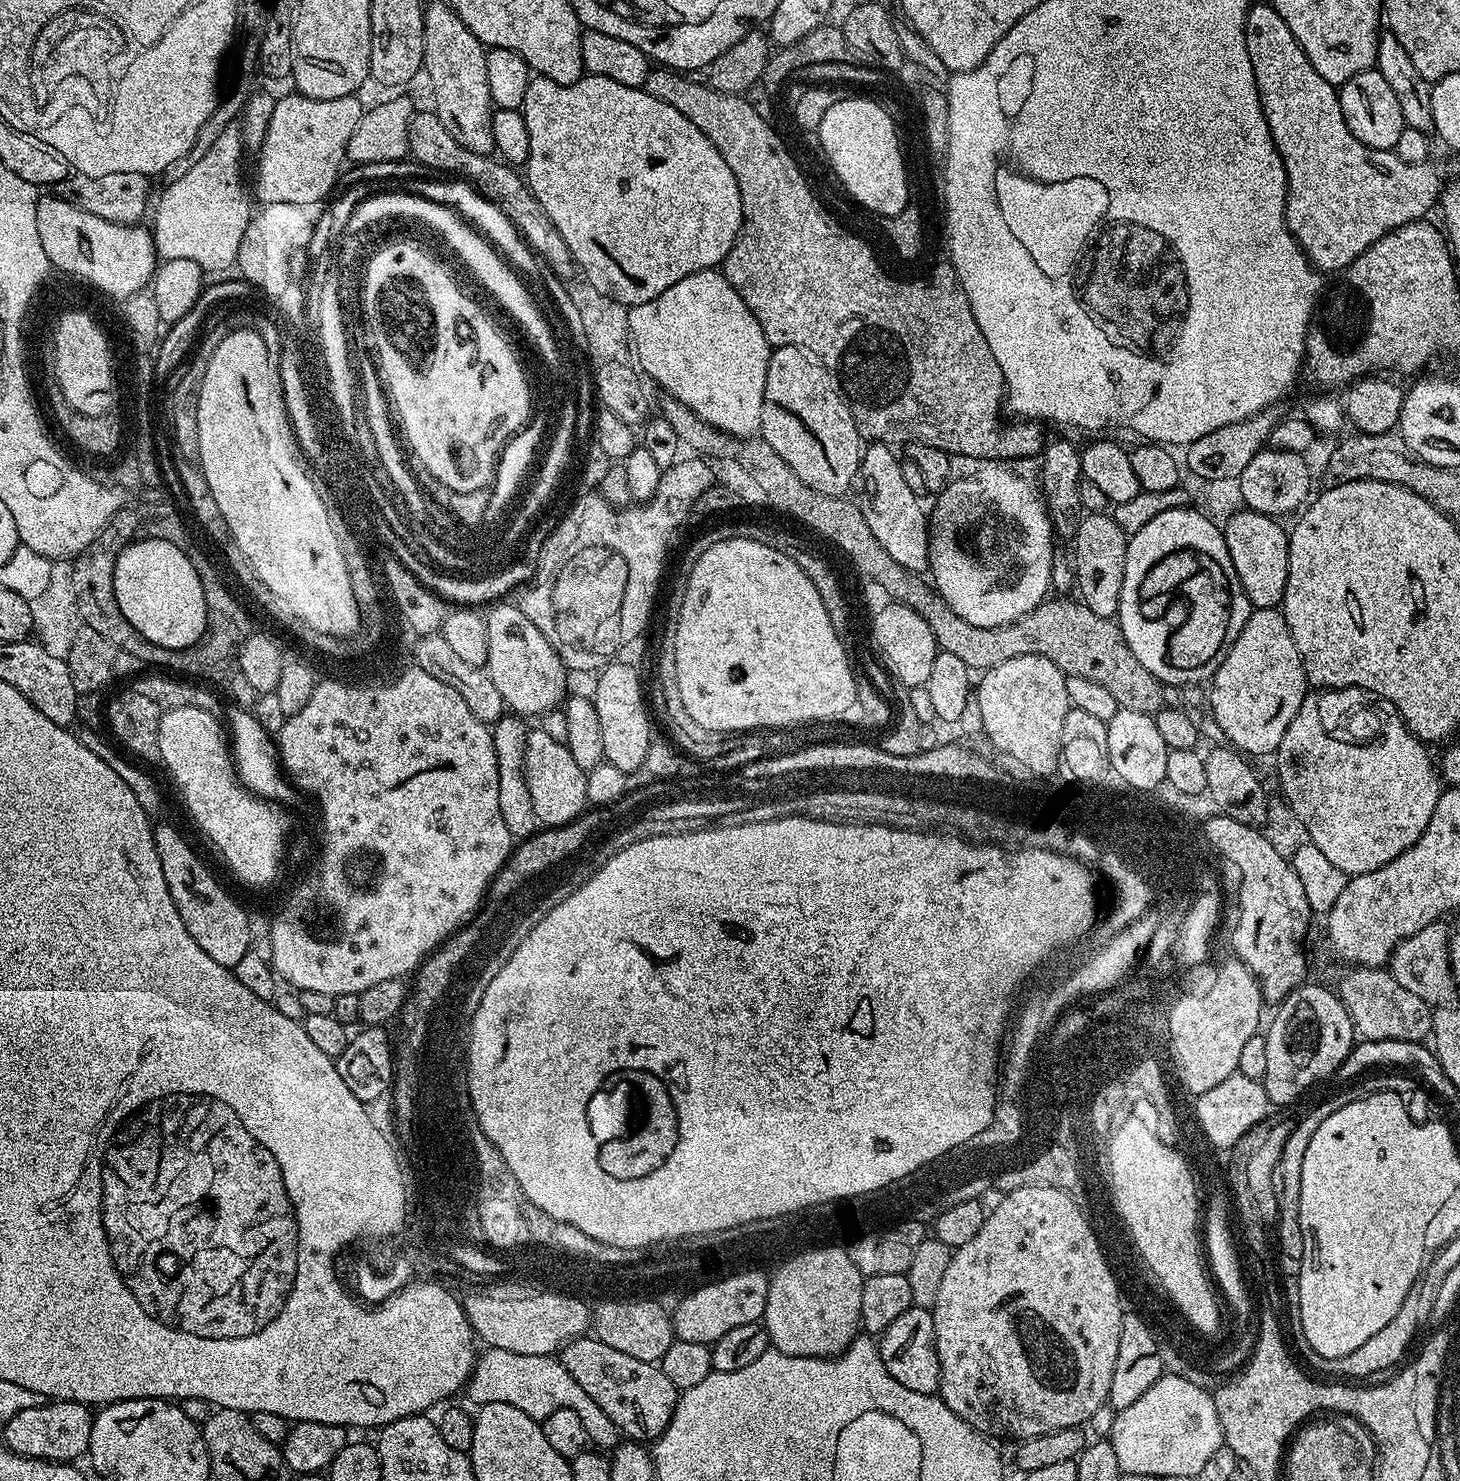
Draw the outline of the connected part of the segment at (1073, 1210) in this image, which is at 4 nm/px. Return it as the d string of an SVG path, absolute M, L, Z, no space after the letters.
M1030 1185L1001 1195L996 1209L989 1211L982 1222L982 1230L970 1238L962 1247L955 1249L942 1277L942 1286L938 1286L938 1298L931 1308L934 1322L934 1342L938 1350L940 1363L941 1400L958 1414L971 1428L977 1428L989 1438L1005 1436L1011 1442L1029 1440L1038 1434L1050 1434L1054 1430L1066 1430L1087 1425L1094 1410L1107 1405L1110 1394L1110 1381L1114 1379L1114 1362L1118 1362L1117 1332L1119 1332L1119 1309L1117 1307L1116 1288L1107 1266L1107 1258L1096 1234L1093 1221L1085 1210L1063 1192L1050 1186Z

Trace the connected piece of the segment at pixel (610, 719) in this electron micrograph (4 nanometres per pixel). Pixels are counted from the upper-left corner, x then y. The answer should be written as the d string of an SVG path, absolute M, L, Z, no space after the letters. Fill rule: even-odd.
M611 662L603 666L595 677L596 689L590 692L598 710L598 722L602 725L602 750L607 763L618 766L618 770L635 774L644 768L647 752L654 743L652 720L644 705L644 684L640 681L637 665Z

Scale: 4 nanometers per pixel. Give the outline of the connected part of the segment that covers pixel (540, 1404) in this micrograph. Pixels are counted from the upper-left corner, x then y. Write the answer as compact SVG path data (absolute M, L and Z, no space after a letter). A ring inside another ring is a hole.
M488 1348L481 1351L476 1358L476 1367L466 1385L466 1393L476 1406L506 1402L506 1406L518 1406L522 1414L543 1421L554 1410L569 1408L582 1418L582 1426L586 1426L589 1441L597 1449L611 1450L618 1443L618 1433L614 1422L602 1414L598 1402L570 1378L566 1366L562 1366L555 1355L539 1356L538 1354L514 1354L510 1350Z

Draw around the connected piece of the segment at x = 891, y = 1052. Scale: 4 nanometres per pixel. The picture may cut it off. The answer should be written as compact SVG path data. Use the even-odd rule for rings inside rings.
M801 816L742 826L728 822L725 828L708 827L712 826L697 827L700 828L697 832L677 830L668 835L646 837L614 854L585 884L578 886L574 894L558 902L554 910L550 910L533 926L518 950L514 950L506 966L494 974L490 986L486 986L486 994L482 994L479 1027L474 1030L472 1065L466 1069L467 1097L472 1113L486 1138L497 1148L505 1162L511 1162L512 1168L518 1169L520 1184L526 1185L528 1196L542 1202L544 1208L551 1210L552 1216L560 1216L571 1224L577 1224L578 1230L600 1243L618 1246L620 1240L661 1240L664 1224L672 1224L672 1232L704 1232L706 1226L737 1224L738 1218L751 1218L754 1214L768 1216L768 1208L788 1208L794 1200L824 1200L824 1192L842 1192L842 1197L850 1200L855 1196L866 1195L870 1189L876 1188L876 1184L888 1184L888 1180L904 1176L908 1168L924 1164L928 1156L944 1152L948 1144L956 1144L964 1140L964 1136L980 1132L980 1128L988 1124L988 1112L992 1105L992 1059L996 1057L994 1042L998 1038L1005 1039L1009 1031L1012 1001L1021 995L1016 990L1018 978L1026 975L1026 970L1032 969L1034 962L1046 959L1049 954L1059 952L1063 945L1069 944L1074 935L1086 926L1086 918L1089 917L1090 881L1087 875L1077 864L1065 862L1061 857L1043 856L1038 850L1028 856L1009 858L992 844L984 844L982 850L978 850L965 847L955 839L902 838L893 832L876 834L866 824L831 824ZM656 1080L664 1087L672 1103L676 1124L656 1124Z

